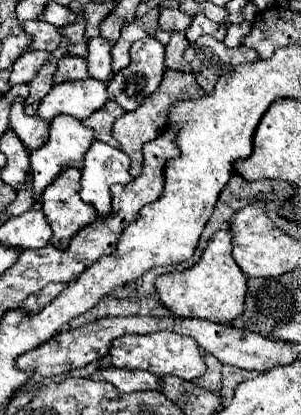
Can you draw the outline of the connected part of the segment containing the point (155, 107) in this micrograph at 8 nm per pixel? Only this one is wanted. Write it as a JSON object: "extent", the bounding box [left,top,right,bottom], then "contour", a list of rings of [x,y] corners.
{"extent":[113,68,205,176],"contour":[[[167,68],[165,74],[163,74],[163,82],[161,86],[133,112],[125,112],[121,118],[115,120],[113,124],[113,136],[119,140],[121,144],[121,150],[125,154],[129,154],[131,158],[131,174],[133,176],[139,176],[141,170],[143,170],[143,144],[157,138],[165,128],[167,128],[167,116],[169,116],[169,110],[171,106],[175,106],[177,102],[181,100],[193,100],[193,98],[201,98],[205,92],[201,90],[201,86],[197,86],[197,80],[193,78],[193,74],[187,74],[187,72],[177,72],[177,70],[171,70]]]}

